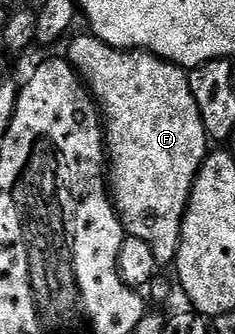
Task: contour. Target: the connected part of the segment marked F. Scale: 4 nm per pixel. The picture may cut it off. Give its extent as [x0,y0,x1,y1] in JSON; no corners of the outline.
[65,34,209,266]

